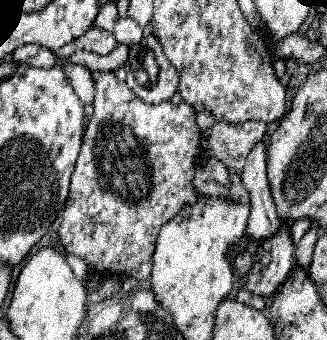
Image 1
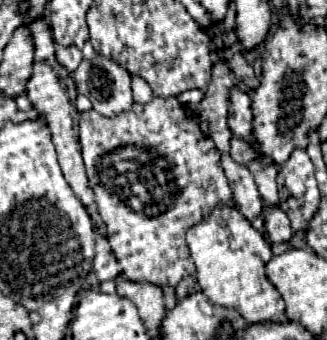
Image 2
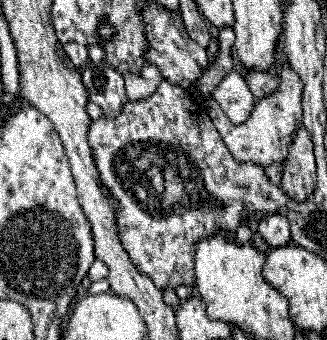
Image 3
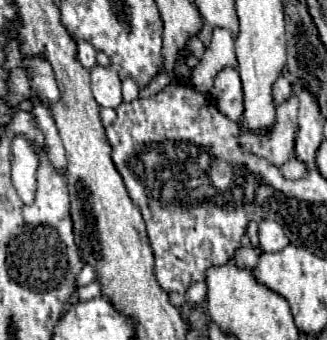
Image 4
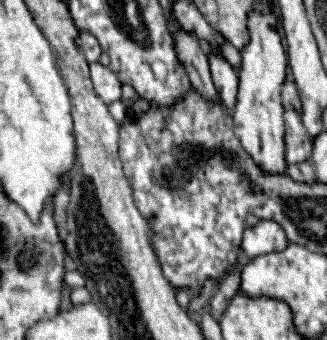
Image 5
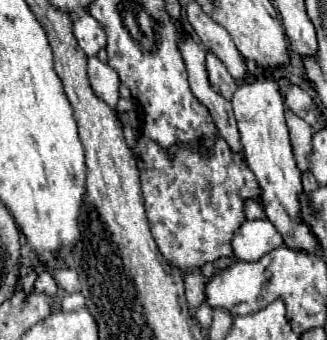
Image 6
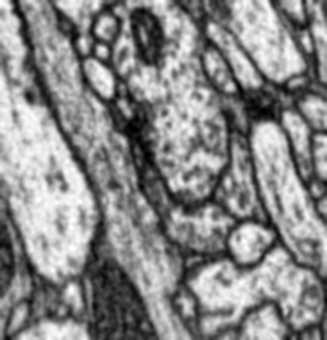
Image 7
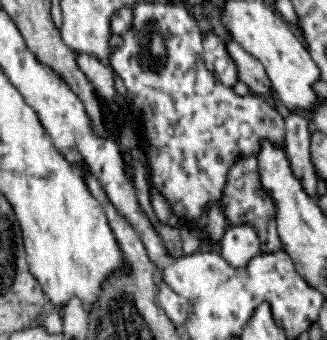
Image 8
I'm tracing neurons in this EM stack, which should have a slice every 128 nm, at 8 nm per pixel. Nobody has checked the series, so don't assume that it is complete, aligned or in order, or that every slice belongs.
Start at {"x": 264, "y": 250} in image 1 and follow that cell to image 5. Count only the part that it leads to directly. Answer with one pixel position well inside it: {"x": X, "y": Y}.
{"x": 316, "y": 89}

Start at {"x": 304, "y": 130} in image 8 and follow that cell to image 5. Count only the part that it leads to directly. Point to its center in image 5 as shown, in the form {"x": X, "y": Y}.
{"x": 299, "y": 146}

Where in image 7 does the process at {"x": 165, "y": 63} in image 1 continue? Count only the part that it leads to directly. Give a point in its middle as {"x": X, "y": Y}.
{"x": 103, "y": 81}

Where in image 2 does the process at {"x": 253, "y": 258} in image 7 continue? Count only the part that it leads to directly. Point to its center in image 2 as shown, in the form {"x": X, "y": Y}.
{"x": 278, "y": 227}

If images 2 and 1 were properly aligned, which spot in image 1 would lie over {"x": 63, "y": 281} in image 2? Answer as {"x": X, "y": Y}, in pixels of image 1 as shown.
{"x": 25, "y": 227}

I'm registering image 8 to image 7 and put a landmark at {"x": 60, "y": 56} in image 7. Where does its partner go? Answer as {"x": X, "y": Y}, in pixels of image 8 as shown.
{"x": 60, "y": 56}

